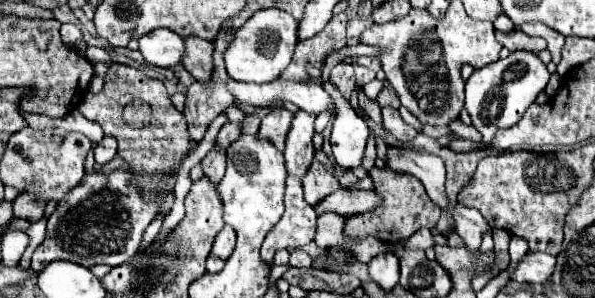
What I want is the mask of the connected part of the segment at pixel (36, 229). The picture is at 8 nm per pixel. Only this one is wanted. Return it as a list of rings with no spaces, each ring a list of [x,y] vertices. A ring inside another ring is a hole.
[[[45,216],[42,217],[38,222],[33,223],[30,228],[26,231],[30,238],[30,242],[25,252],[23,253],[23,257],[21,257],[21,267],[29,267],[31,265],[31,257],[35,251],[35,249],[44,241],[46,234],[46,224],[47,218]]]

